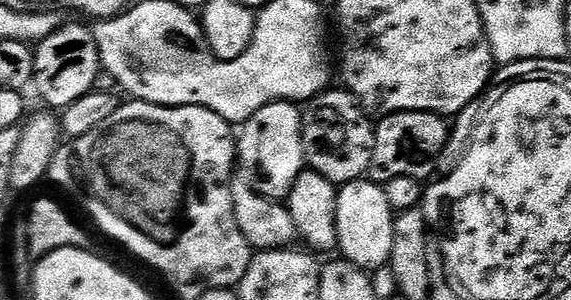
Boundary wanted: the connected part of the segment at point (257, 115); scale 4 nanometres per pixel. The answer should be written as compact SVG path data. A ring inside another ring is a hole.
M269 102L257 108L237 130L234 161L239 166L239 179L254 194L276 200L286 199L296 175L305 169L303 142L299 138L301 110L293 102Z

